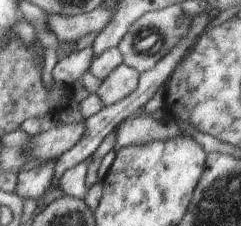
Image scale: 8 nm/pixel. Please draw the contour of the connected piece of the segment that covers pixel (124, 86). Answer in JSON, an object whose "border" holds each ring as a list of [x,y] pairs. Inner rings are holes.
{"border":[[[122,63],[102,80],[96,94],[100,96],[104,106],[112,106],[136,90],[139,76],[140,73],[135,68]]]}

